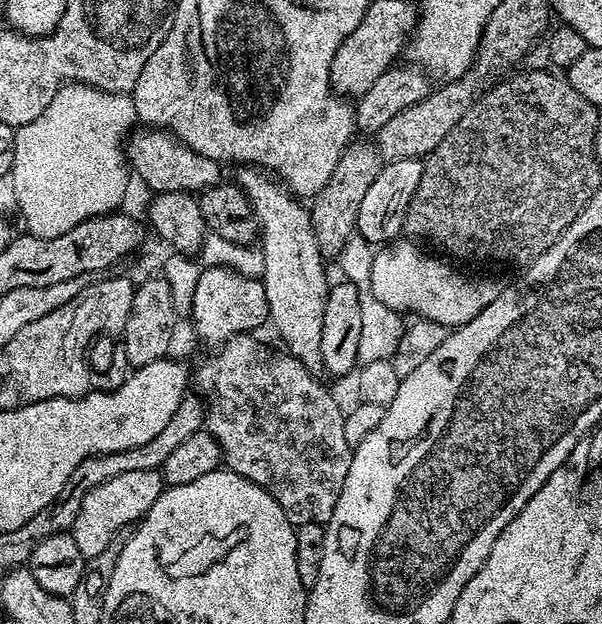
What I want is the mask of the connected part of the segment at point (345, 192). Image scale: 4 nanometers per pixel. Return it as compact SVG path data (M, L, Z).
M359 138L353 139L340 155L338 166L334 166L334 174L330 174L330 182L322 186L322 190L311 199L309 212L311 224L314 226L316 242L320 252L326 258L337 257L349 238L355 233L358 209L362 204L366 190L370 190L374 178L378 178L382 167L382 157L375 145Z

